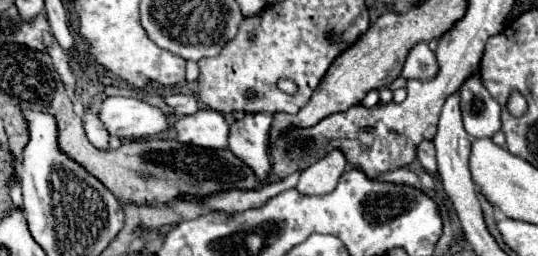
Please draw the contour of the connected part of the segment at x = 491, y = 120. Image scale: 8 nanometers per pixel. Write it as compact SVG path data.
M467 78L461 86L463 124L471 138L491 138L501 130L501 106L479 78Z

